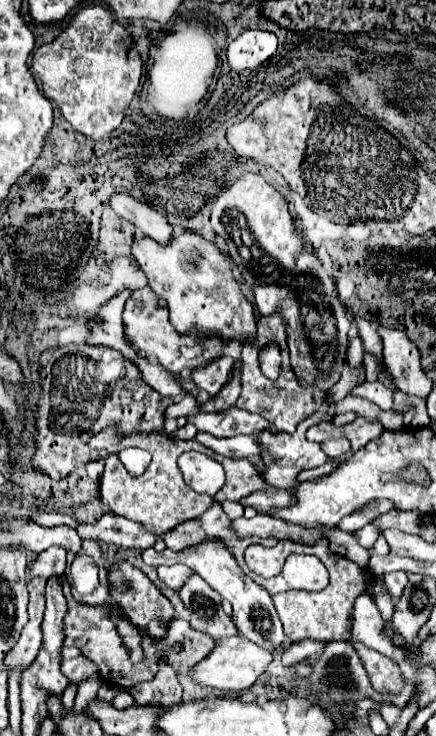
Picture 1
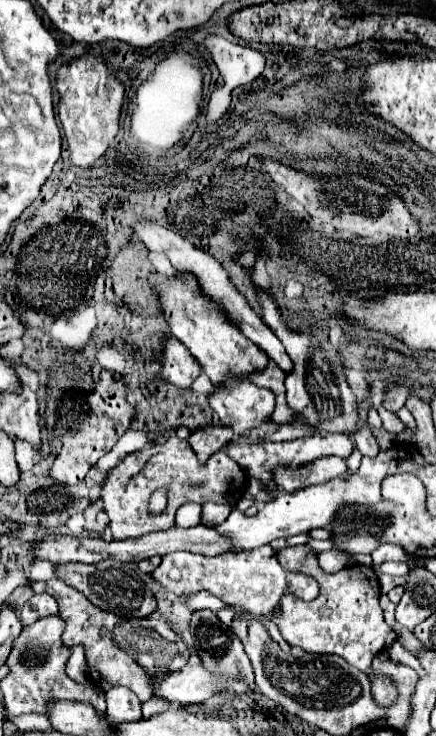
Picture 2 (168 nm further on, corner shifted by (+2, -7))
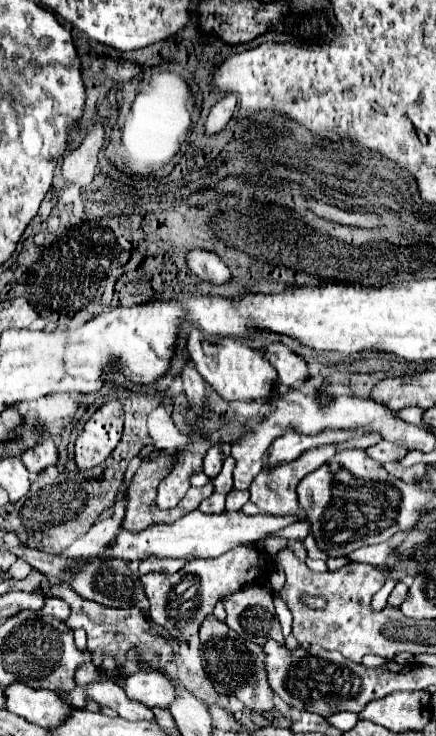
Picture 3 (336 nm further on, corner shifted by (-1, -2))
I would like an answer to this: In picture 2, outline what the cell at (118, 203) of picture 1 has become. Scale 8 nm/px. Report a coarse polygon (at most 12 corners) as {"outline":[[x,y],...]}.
{"outline":[[155,221],[133,225],[149,251],[191,271],[211,299],[283,371],[283,343],[237,293],[227,271],[205,251]]}

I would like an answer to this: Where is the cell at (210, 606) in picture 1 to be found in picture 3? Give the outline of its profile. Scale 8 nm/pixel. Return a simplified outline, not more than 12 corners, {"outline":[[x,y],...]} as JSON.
{"outline":[[210,614],[200,628],[216,692],[254,712],[274,708],[260,644]]}

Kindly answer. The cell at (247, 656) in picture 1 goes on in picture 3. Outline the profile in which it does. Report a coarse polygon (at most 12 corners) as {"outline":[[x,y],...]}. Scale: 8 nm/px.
{"outline":[[162,672],[128,676],[122,688],[130,700],[166,708],[174,686]]}

